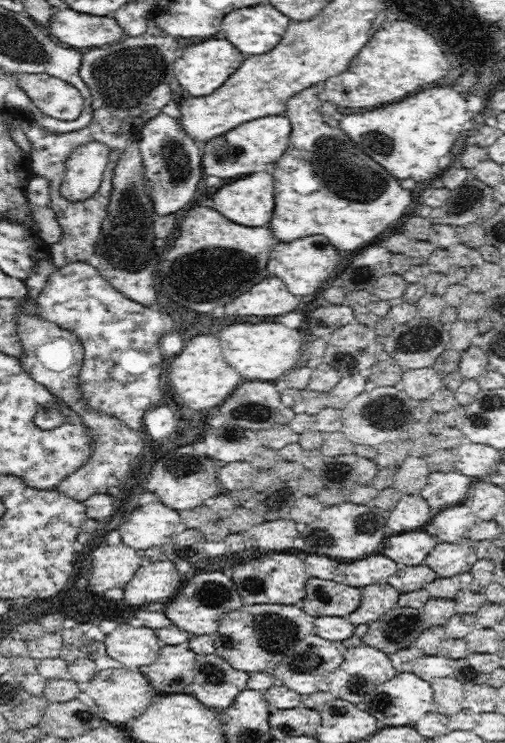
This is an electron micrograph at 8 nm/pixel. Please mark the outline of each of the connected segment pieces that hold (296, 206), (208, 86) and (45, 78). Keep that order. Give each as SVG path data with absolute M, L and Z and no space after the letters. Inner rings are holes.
M323 83L301 90L287 102L284 115L290 119L291 133L287 150L275 163L276 208L270 220L270 230L274 232L274 238L280 242L292 242L296 238L324 234L340 250L364 248L378 240L374 236L380 236L400 216L404 216L404 208L408 208L410 204L410 192L402 190L400 182L394 176L390 176L380 164L376 164L370 156L366 156L366 153L349 139L338 124L322 116L318 109L322 106L322 102L318 99L320 92L323 92Z
M206 40L202 44L194 44L184 50L182 56L178 56L176 64L173 64L173 73L178 82L192 94L192 96L206 96L212 90L220 88L222 82L226 82L226 78L242 64L242 54L238 52L238 48L234 48L228 40Z
M46 73L14 75L18 85L44 114L63 121L74 120L82 114L84 97L69 82Z

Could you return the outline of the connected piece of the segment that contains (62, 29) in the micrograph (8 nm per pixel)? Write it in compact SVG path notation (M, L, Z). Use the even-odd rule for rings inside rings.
M70 7L65 9L54 8L54 12L49 18L48 27L56 40L68 44L74 49L102 47L123 40L126 37L123 34L123 27L116 22L115 18L81 13L77 10L72 10Z

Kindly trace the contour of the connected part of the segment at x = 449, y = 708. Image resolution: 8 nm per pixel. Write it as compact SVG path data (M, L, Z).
M436 677L431 682L434 688L434 702L440 714L456 714L462 710L464 685L456 678Z

